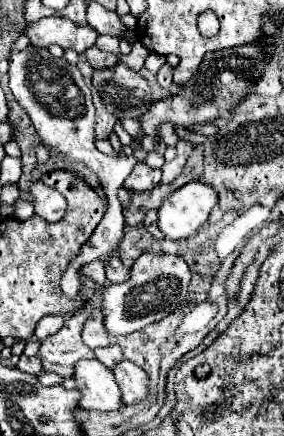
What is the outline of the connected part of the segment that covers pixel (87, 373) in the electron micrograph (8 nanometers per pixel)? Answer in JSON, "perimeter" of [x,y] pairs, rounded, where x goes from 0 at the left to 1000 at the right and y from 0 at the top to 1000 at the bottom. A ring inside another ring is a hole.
{"perimeter":[[[278,826],[264,835],[257,872],[285,899],[278,931],[299,940],[391,945],[426,936],[426,894],[384,844],[363,844],[349,826]]]}

